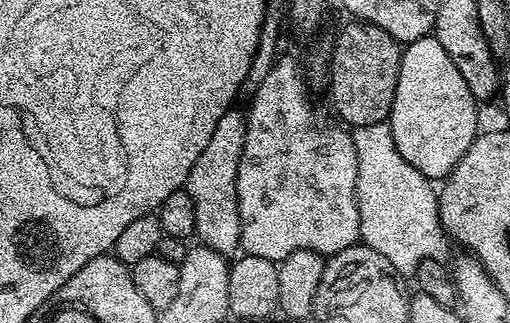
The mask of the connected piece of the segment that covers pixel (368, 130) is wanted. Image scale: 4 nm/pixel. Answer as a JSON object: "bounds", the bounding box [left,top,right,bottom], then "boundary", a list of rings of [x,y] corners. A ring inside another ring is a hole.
{"bounds":[351,124,453,277],"boundary":[[[390,124],[356,127],[351,139],[358,155],[355,196],[361,219],[359,235],[362,244],[385,257],[392,270],[403,277],[414,276],[423,259],[435,258],[443,264],[450,264],[453,250],[450,238],[440,224],[438,190],[432,180],[401,157]]]}

